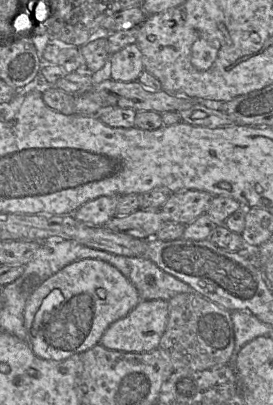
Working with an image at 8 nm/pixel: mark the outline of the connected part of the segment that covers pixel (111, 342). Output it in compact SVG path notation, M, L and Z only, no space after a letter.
M141 300L125 317L106 329L99 344L110 350L150 352L158 348L168 316L167 300Z

